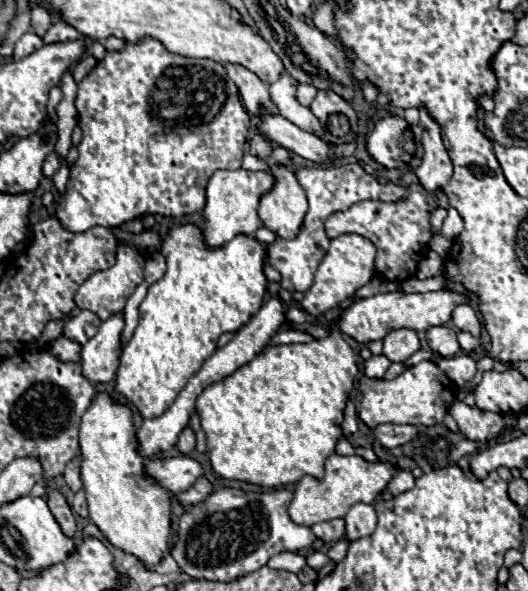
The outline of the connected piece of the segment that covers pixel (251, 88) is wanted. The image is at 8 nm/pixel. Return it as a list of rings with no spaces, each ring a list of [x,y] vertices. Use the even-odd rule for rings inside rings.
[[[230,62],[224,64],[224,68],[228,72],[228,78],[232,78],[234,84],[238,86],[238,92],[240,92],[244,106],[250,114],[258,116],[260,106],[264,106],[272,114],[278,112],[278,108],[270,100],[268,86],[256,74],[252,74],[246,66],[236,66],[236,64],[230,64]]]

